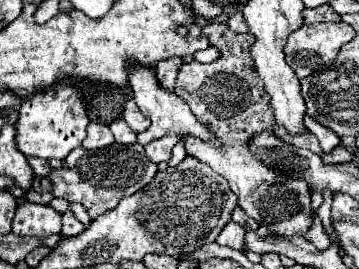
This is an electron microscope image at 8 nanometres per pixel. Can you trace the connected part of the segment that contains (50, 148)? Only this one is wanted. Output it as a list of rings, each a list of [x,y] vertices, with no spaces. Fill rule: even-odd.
[[[60,84],[56,90],[46,90],[30,96],[20,106],[20,118],[16,122],[16,146],[24,156],[36,156],[44,160],[64,160],[86,138],[88,116],[82,106],[80,92],[70,84]]]

